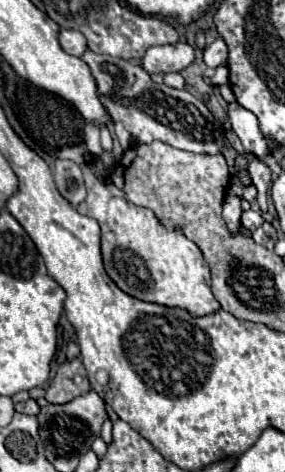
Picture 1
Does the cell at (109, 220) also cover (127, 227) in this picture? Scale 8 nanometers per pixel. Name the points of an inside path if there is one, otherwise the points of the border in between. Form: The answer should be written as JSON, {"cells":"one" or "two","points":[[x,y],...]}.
{"cells":"one","points":[[115,214]]}

